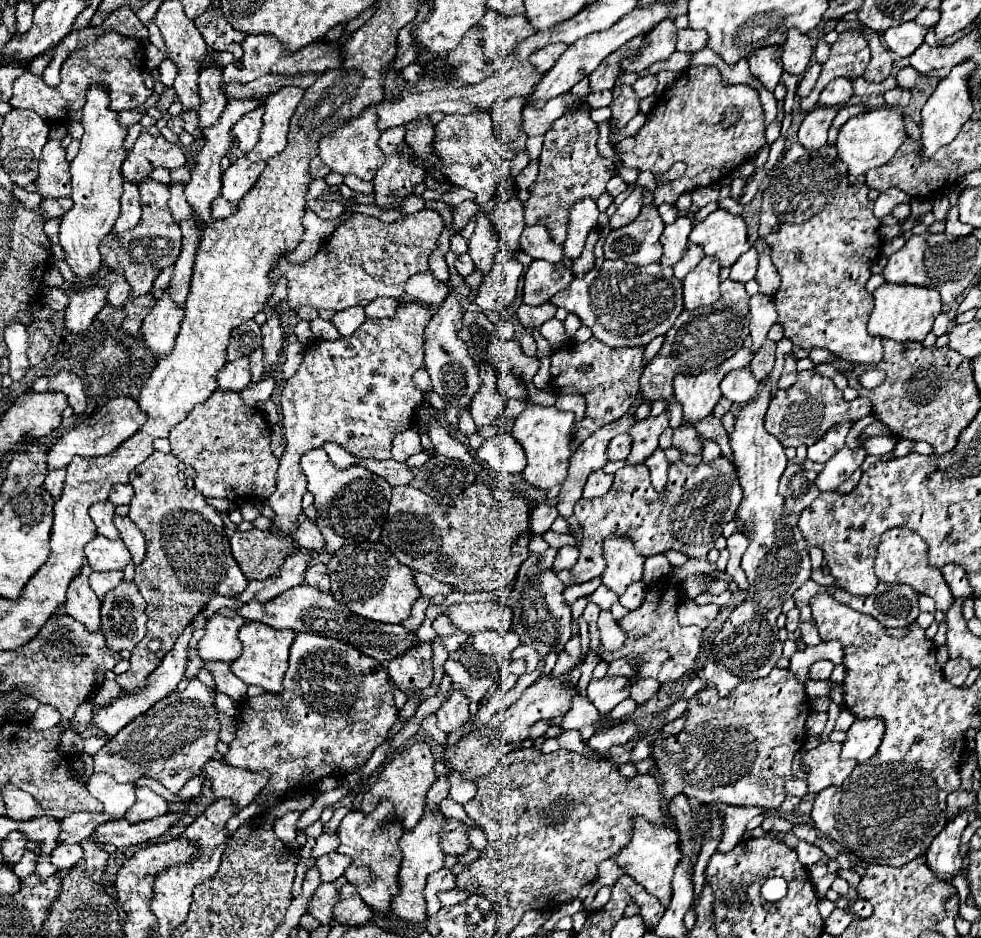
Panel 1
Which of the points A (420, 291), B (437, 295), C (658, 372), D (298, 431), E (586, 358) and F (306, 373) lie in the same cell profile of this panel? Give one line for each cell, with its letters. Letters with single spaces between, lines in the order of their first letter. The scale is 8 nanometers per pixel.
A B
C
D F
E

